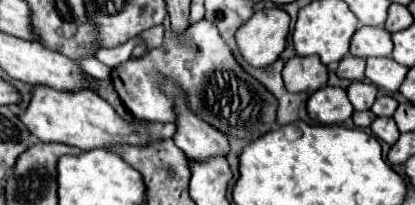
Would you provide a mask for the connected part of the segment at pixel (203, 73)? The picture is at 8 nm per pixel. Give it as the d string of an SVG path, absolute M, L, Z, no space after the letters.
M168 16L164 25L162 46L146 52L142 58L130 58L112 70L112 84L130 114L142 120L174 124L174 98L162 90L162 80L172 80L186 92L190 110L230 138L252 142L276 126L276 98L236 62L232 50L212 22L200 20L184 34L170 32Z

